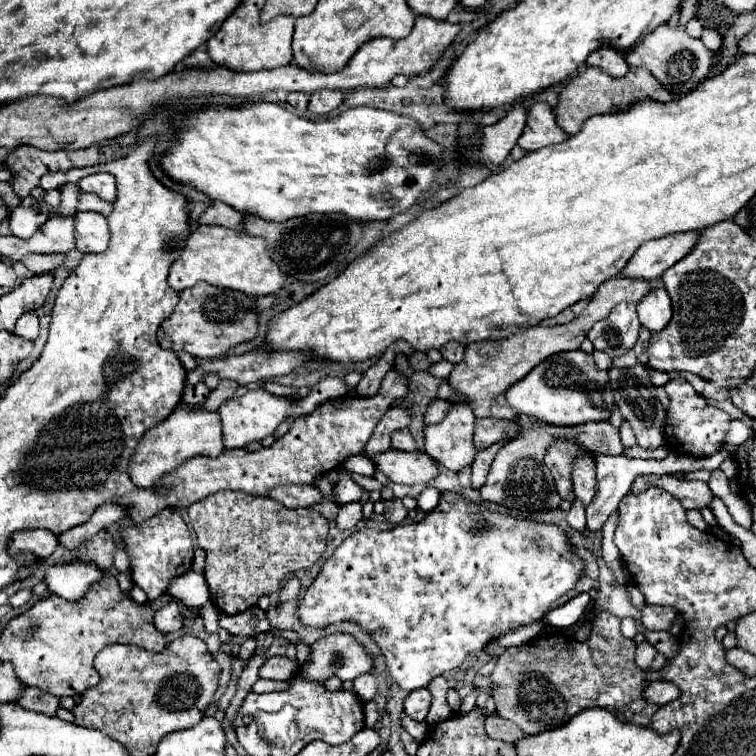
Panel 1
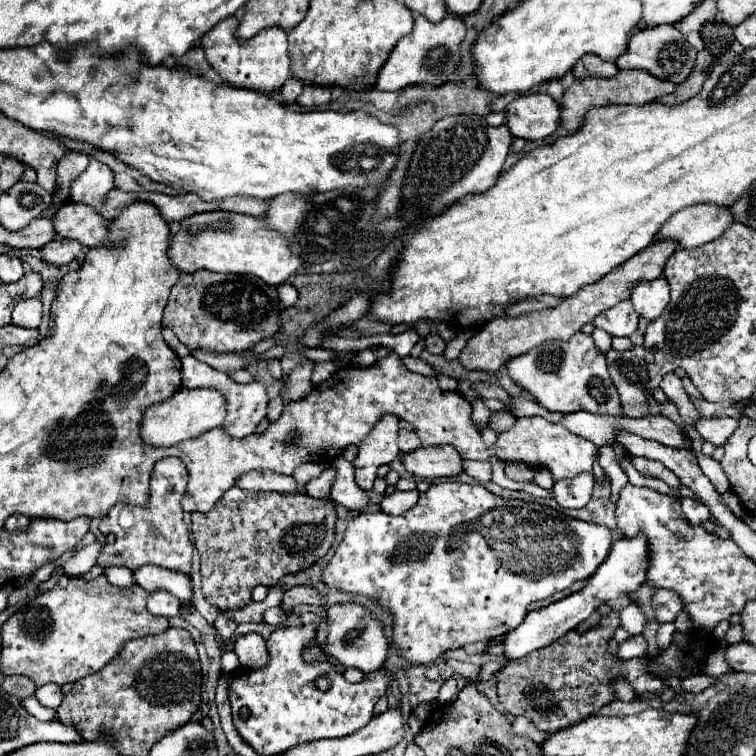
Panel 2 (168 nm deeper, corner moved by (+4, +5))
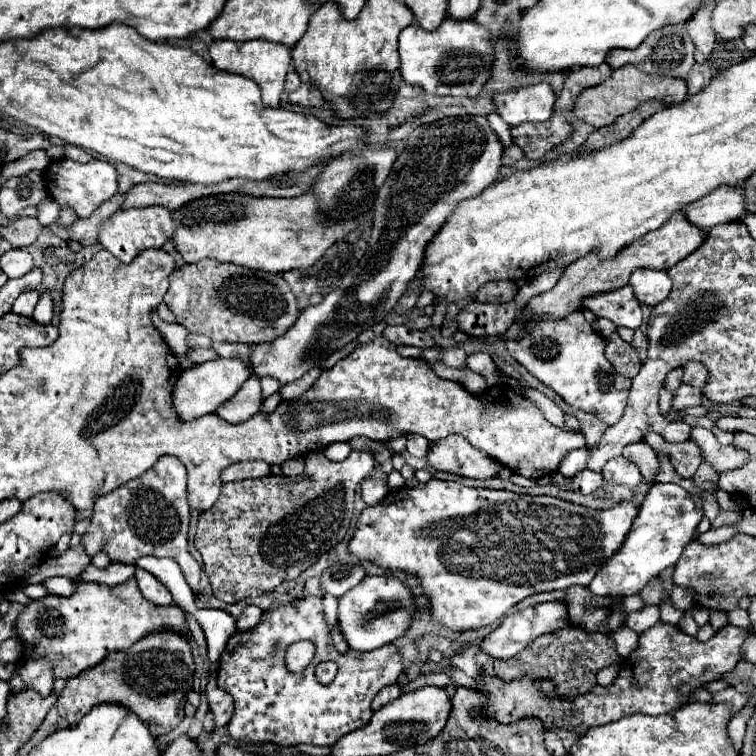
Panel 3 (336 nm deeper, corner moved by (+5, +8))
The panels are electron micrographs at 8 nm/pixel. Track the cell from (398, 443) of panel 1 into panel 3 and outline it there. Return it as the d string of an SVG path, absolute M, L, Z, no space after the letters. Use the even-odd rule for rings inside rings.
M409 435L407 437L407 451L417 459L423 459L427 455L429 447L431 447L431 443L425 441L425 437L419 437L419 435Z

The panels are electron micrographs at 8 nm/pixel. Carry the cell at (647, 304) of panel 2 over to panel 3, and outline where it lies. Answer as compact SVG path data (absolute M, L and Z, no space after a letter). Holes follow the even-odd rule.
M637 269L637 271L633 271L629 283L635 289L637 301L641 305L651 305L651 307L661 303L671 291L671 279L669 279L667 271Z

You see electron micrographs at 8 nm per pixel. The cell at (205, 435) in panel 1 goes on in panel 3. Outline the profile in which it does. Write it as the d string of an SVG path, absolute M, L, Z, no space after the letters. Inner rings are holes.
M217 357L211 361L205 361L193 369L187 369L179 375L175 389L173 389L173 405L175 411L179 413L181 419L189 421L189 419L197 419L201 415L207 413L215 413L215 409L225 403L227 399L231 399L235 395L235 391L251 377L251 367L247 361L233 357Z

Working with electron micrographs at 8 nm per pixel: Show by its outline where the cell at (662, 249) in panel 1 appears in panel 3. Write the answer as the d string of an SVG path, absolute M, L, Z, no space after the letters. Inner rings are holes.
M717 187L717 191L711 191L705 199L689 203L685 213L693 225L703 229L737 221L745 213L743 187Z

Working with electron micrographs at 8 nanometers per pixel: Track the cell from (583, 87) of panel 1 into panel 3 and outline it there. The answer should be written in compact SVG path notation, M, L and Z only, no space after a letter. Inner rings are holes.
M625 65L625 67L617 69L617 71L613 71L611 77L605 83L597 85L597 87L591 87L591 89L585 89L579 95L573 113L581 121L585 121L585 123L593 125L595 129L599 129L599 127L605 127L605 125L615 123L617 117L639 109L641 103L651 101L651 99L661 99L661 101L665 101L667 107L677 105L677 103L683 103L687 99L687 83L685 83L685 79L657 77L657 75L643 73L637 67L633 67L633 65Z

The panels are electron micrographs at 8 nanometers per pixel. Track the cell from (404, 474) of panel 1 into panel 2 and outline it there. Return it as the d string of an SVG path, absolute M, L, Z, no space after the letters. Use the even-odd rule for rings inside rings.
M434 446L418 448L408 454L400 454L404 468L416 478L450 478L462 472L462 460L452 446Z

